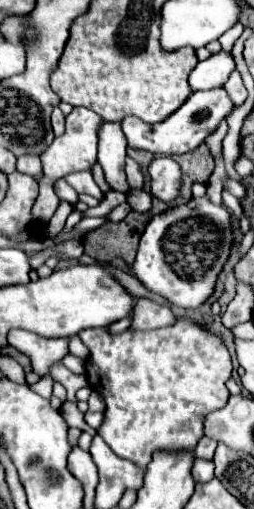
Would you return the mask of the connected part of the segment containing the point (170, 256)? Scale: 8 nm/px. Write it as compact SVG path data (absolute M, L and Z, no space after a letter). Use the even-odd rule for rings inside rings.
M207 196L193 198L189 204L171 208L149 220L145 232L141 234L133 272L147 290L153 290L153 294L181 308L197 308L211 296L217 274L221 272L229 256L231 242L233 236L231 236L229 212L223 206L211 204ZM193 218L197 218L197 230L195 226L191 226ZM163 240L167 240L167 252ZM181 254L183 254L183 276L175 272Z

